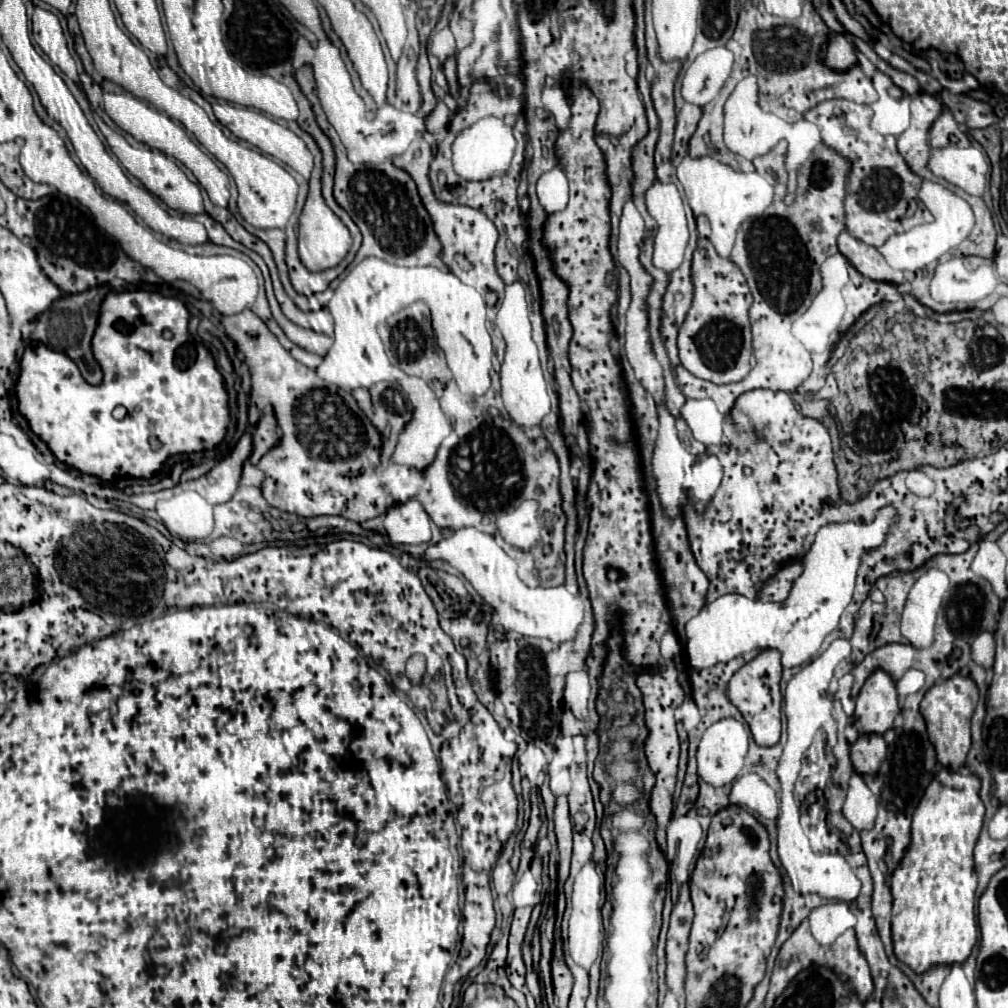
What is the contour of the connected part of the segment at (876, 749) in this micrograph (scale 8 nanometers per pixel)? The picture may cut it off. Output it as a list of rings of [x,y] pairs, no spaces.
[[[861,734],[851,746],[851,762],[857,774],[877,774],[885,760],[887,744],[881,734]]]

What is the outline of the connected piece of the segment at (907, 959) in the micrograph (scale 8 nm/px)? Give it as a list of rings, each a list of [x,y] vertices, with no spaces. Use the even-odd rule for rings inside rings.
[[[941,770],[933,778],[913,812],[911,846],[891,878],[891,934],[897,960],[917,974],[929,970],[929,966],[963,964],[977,944],[973,848],[983,816],[979,778],[949,770]]]

